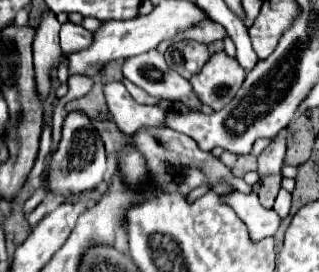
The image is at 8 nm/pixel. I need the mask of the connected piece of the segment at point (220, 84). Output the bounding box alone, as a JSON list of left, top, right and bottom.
[189,51,247,109]

